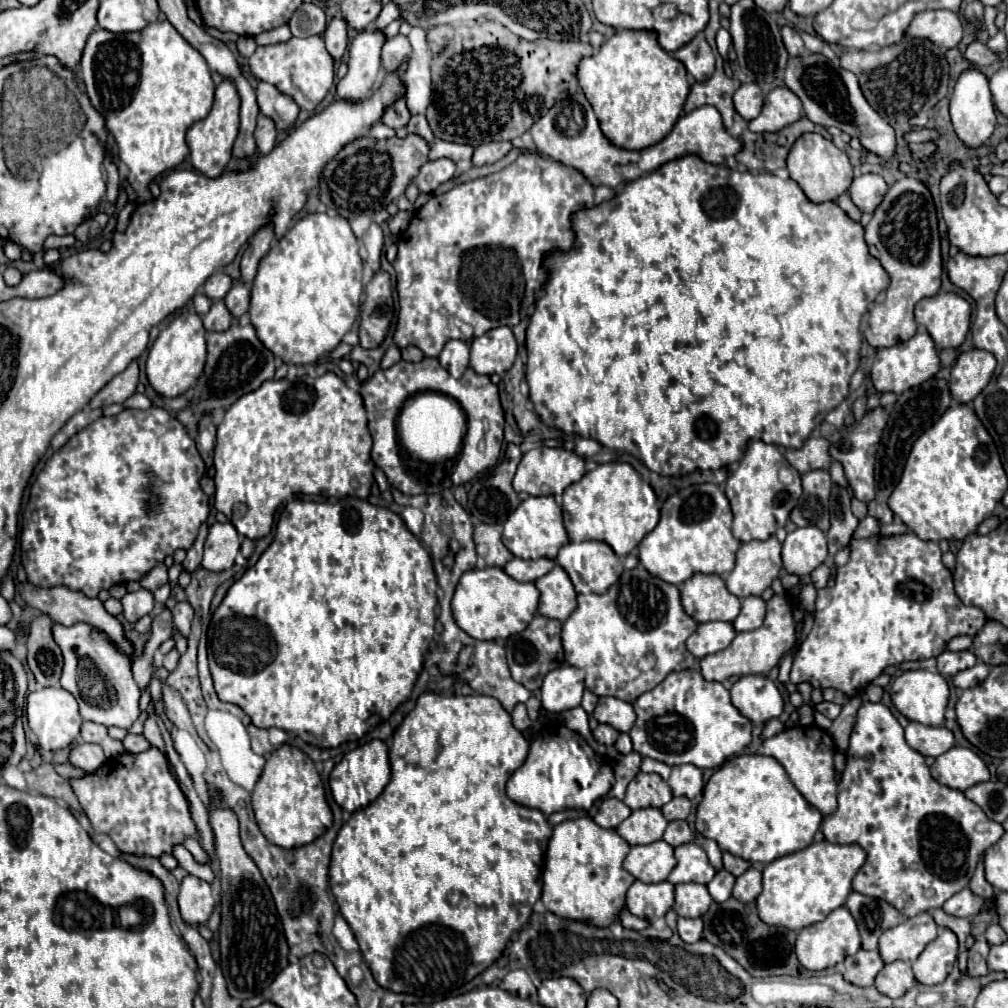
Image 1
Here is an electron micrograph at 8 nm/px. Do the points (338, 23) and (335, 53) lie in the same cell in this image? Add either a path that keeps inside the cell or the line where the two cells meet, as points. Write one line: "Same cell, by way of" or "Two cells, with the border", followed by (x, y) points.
Same cell, by way of (331, 49)

